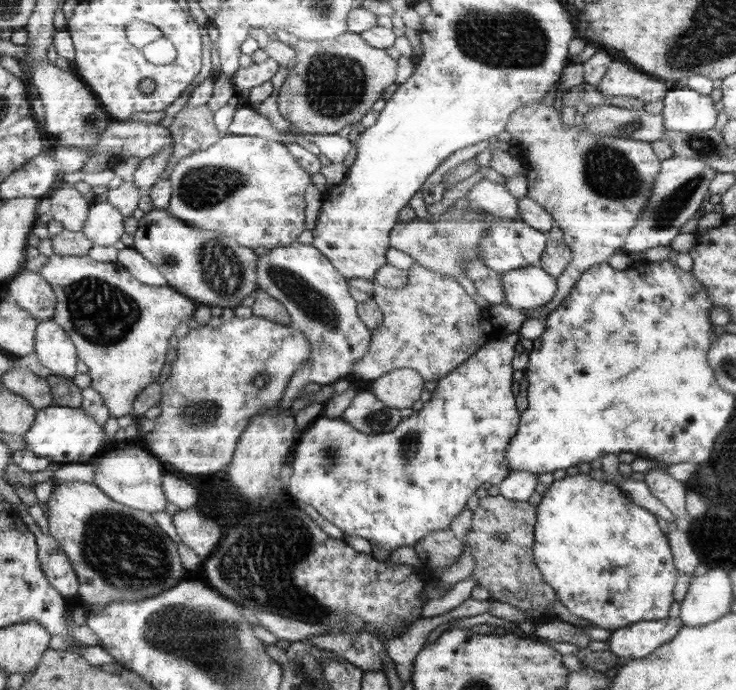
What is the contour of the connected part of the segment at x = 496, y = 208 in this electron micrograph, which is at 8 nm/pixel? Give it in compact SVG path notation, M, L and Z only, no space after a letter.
M484 178L472 186L467 197L472 200L475 210L486 211L503 219L519 216L518 199L508 192L504 184Z

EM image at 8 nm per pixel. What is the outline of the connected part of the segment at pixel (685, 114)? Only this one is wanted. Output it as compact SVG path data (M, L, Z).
M685 86L670 87L663 98L661 115L666 128L673 131L696 134L712 131L716 126L718 112L710 95L703 95Z

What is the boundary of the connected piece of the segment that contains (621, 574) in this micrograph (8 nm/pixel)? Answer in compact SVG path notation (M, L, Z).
M587 473L555 480L542 495L533 555L545 581L556 589L560 602L574 616L598 628L616 630L638 621L664 620L674 604L678 568L674 568L669 538L658 528L656 515L632 502L612 481L596 480Z

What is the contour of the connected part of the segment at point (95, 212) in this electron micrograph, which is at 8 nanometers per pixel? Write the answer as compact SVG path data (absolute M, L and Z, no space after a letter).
M96 201L89 208L82 231L96 244L113 246L124 234L124 217L110 201Z

